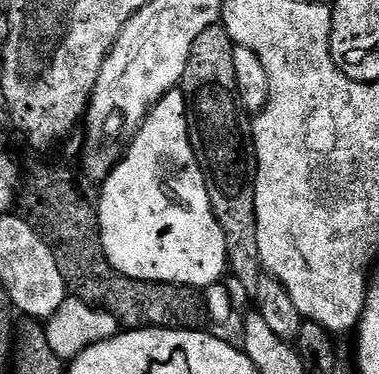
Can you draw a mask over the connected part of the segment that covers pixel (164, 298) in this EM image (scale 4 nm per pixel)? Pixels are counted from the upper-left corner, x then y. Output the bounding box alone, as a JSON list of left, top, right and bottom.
[20,166,207,331]

